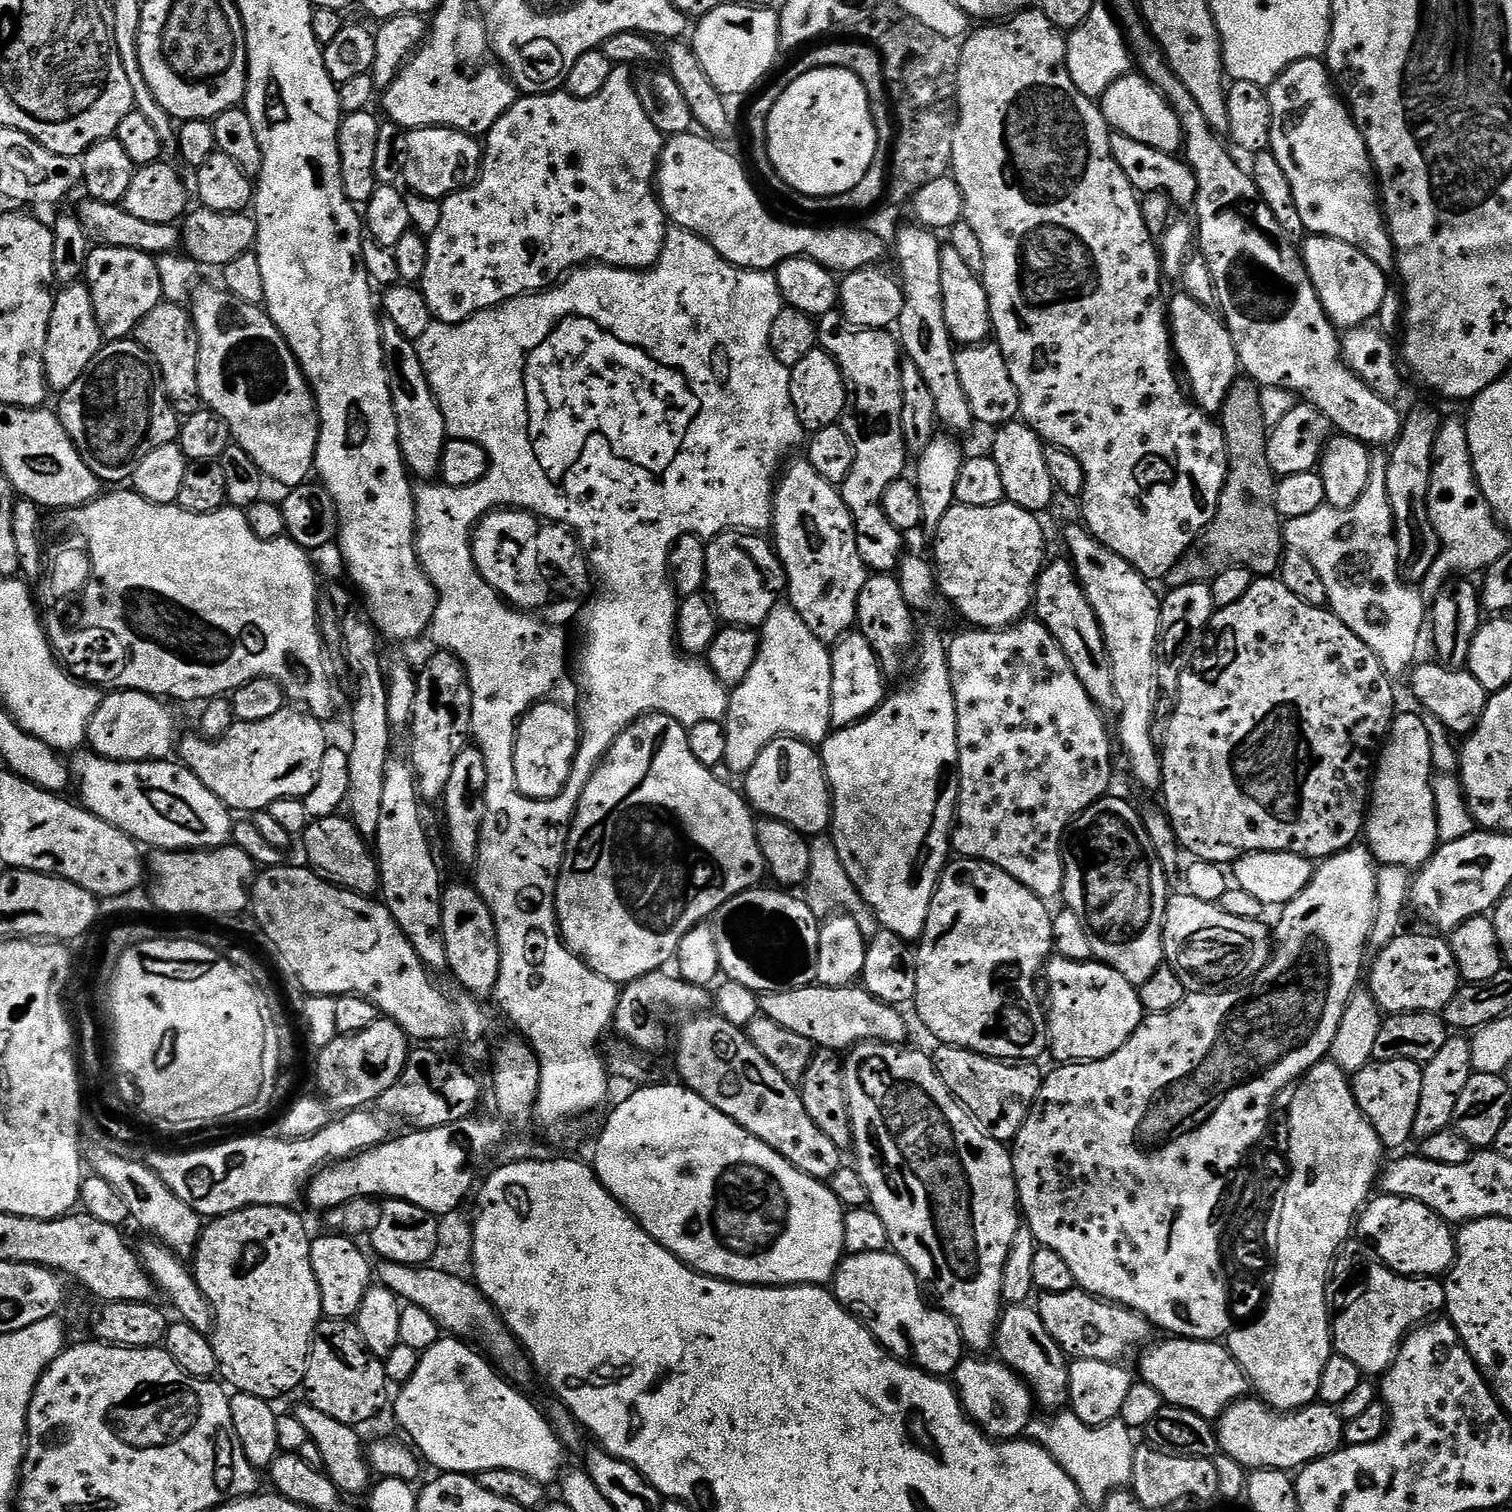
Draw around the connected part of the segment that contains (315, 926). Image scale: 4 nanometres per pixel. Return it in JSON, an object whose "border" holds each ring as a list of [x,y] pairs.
{"border":[[[268,866],[253,879],[250,885],[250,912],[260,923],[261,933],[280,951],[280,956],[292,967],[296,980],[305,988],[308,996],[361,996],[370,1001],[387,1019],[399,1024],[413,1041],[436,1042],[451,1036],[465,1036],[468,1042],[480,1042],[485,1038],[492,1020],[475,996],[459,994],[451,1000],[438,985],[418,958],[414,946],[402,934],[398,922],[383,902],[337,888],[311,868],[284,868]]]}

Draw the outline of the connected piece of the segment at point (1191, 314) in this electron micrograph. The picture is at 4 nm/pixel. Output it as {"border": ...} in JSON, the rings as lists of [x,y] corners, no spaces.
{"border":[[[1186,294],[1179,295],[1173,300],[1171,297],[1166,308],[1174,356],[1179,367],[1181,364],[1188,375],[1188,384],[1192,387],[1191,399],[1205,413],[1216,414],[1226,402],[1230,386],[1238,378],[1241,371],[1240,359],[1236,356],[1232,335],[1229,334],[1223,319],[1215,311],[1203,308],[1194,298]]]}

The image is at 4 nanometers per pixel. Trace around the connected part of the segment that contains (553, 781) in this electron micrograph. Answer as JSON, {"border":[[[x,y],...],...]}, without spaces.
{"border":[[[539,702],[520,717],[512,751],[516,788],[531,800],[552,800],[562,794],[579,750],[581,727],[571,707],[560,702]]]}

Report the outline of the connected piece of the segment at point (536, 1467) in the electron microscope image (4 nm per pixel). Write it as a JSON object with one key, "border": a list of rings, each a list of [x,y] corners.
{"border":[[[442,1338],[437,1344],[430,1346],[430,1350],[421,1352],[418,1370],[414,1370],[414,1374],[403,1384],[399,1391],[397,1391],[400,1392],[397,1396],[395,1393],[394,1404],[396,1400],[396,1420],[400,1423],[401,1430],[412,1439],[412,1441],[410,1441],[411,1447],[415,1449],[425,1461],[428,1459],[434,1467],[440,1468],[436,1470],[439,1470],[441,1473],[462,1472],[465,1474],[475,1474],[485,1472],[486,1470],[494,1470],[495,1468],[498,1470],[518,1470],[518,1474],[526,1474],[531,1480],[537,1480],[539,1484],[545,1486],[551,1485],[551,1480],[554,1479],[553,1481],[555,1481],[565,1467],[563,1464],[564,1456],[566,1457],[566,1449],[564,1445],[560,1443],[560,1439],[556,1437],[556,1432],[552,1428],[552,1425],[549,1424],[547,1415],[545,1415],[541,1409],[539,1412],[539,1410],[520,1393],[523,1391],[521,1391],[519,1387],[509,1383],[487,1359],[484,1361],[474,1349],[467,1348],[463,1342],[465,1341],[460,1338]]]}

